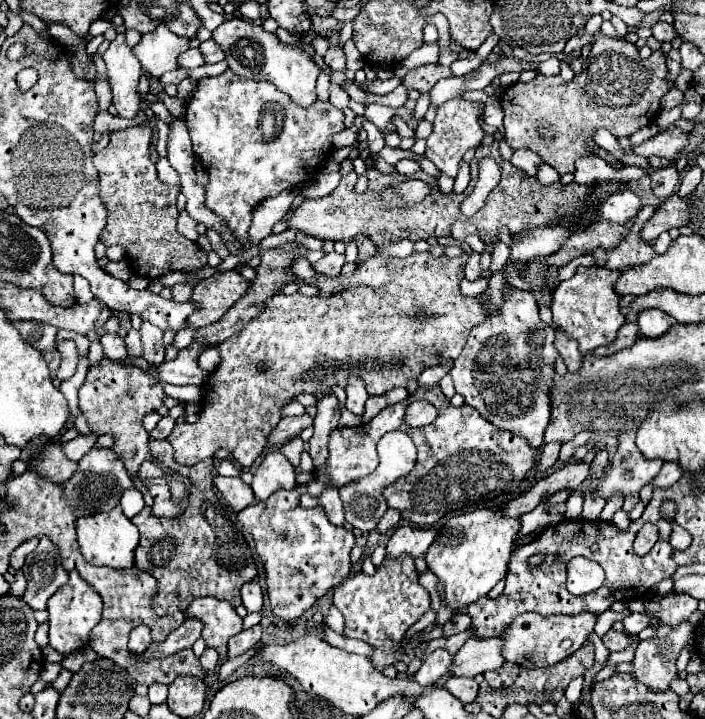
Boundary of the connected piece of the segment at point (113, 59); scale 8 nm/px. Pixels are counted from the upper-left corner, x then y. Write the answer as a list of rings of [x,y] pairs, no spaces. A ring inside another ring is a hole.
[[[124,33],[116,35],[116,39],[110,43],[102,59],[106,61],[106,67],[108,67],[108,79],[114,95],[112,103],[118,115],[126,119],[134,119],[142,103],[142,95],[138,95],[136,91],[142,67],[134,57],[132,49],[126,45]]]

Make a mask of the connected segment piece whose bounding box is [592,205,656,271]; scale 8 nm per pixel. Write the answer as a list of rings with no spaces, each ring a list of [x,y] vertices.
[[[646,205],[640,213],[638,219],[634,223],[634,227],[630,229],[630,233],[626,233],[626,237],[622,237],[622,243],[618,243],[618,247],[614,251],[596,251],[592,257],[596,259],[598,267],[606,267],[606,269],[618,269],[618,271],[626,271],[630,267],[648,263],[656,251],[638,237],[638,229],[640,225],[652,217],[656,211],[656,207]]]

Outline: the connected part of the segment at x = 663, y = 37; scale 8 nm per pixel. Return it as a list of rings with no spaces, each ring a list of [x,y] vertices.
[[[656,23],[654,27],[652,27],[652,35],[660,41],[660,43],[672,43],[674,39],[676,39],[676,31],[674,31],[674,27],[670,25],[670,23]]]

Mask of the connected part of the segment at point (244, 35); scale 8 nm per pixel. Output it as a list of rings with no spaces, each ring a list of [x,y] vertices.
[[[230,19],[222,23],[214,31],[212,39],[226,51],[228,67],[236,75],[256,81],[270,81],[280,91],[290,95],[290,99],[300,107],[308,107],[316,101],[314,87],[320,67],[298,45],[284,45],[276,35],[266,33],[260,25],[248,23],[244,19]]]

